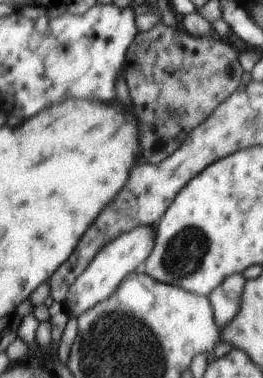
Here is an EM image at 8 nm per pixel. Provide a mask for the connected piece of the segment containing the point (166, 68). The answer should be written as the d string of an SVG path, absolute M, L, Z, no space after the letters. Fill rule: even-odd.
M157 23L151 30L138 32L127 49L124 67L126 83L132 98L132 108L141 128L142 154L146 162L158 165L171 156L187 140L189 133L203 121L241 85L243 69L238 54L229 43L209 37L190 35L180 26L177 30Z

